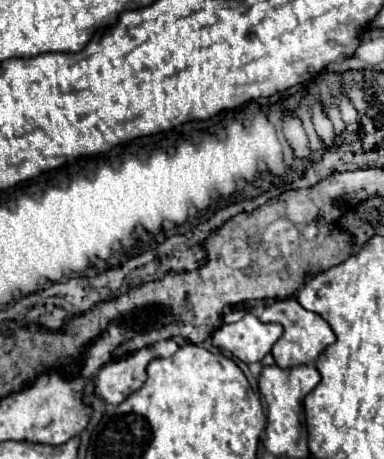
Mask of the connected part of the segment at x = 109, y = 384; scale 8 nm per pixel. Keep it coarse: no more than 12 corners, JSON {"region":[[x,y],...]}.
{"region":[[152,346],[114,358],[98,372],[96,392],[120,404],[146,382]]}

